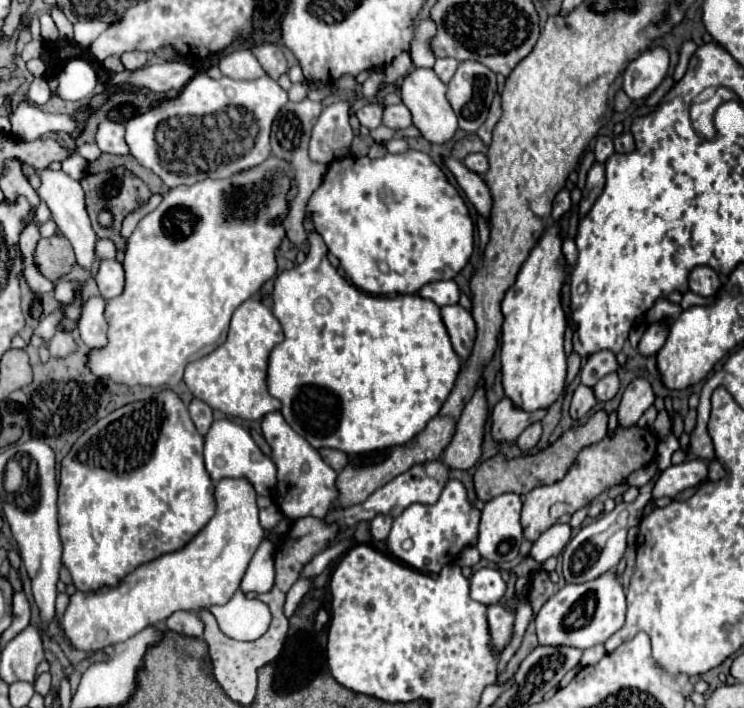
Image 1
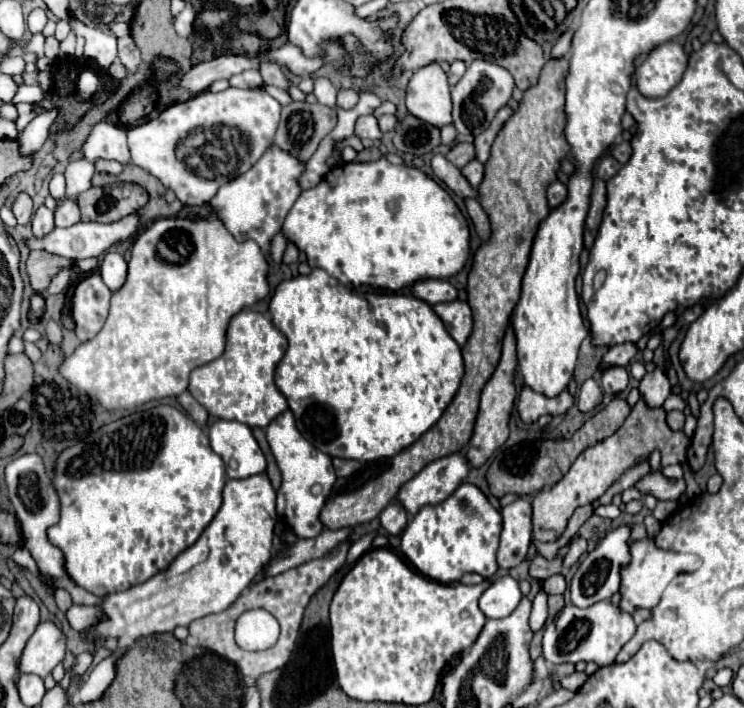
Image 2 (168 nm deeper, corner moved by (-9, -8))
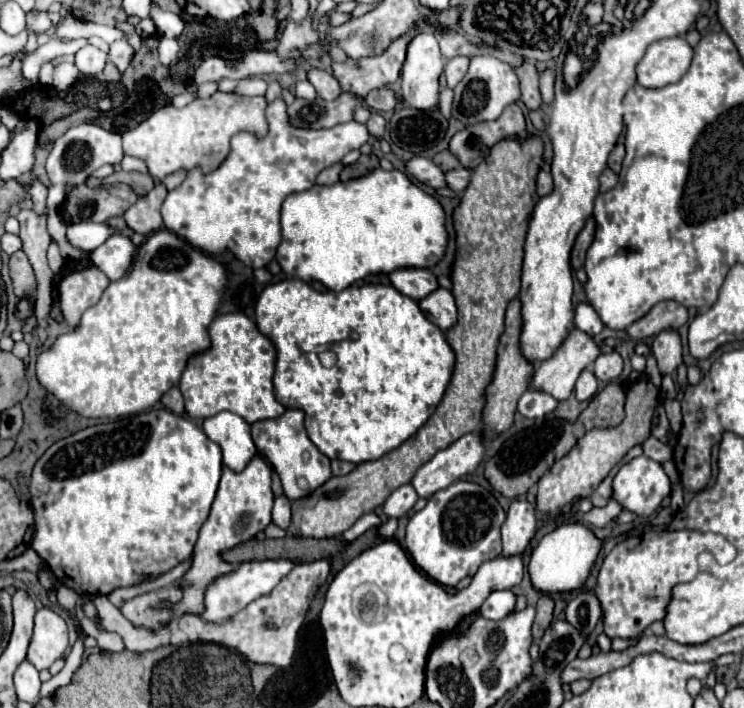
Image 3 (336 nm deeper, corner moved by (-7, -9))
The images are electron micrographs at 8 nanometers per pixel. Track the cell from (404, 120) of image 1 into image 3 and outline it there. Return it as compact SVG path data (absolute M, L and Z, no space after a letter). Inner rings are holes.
M373 112L373 116L369 118L369 122L367 122L367 130L369 130L369 134L371 136L377 136L377 138L381 138L383 136L383 132L385 132L385 118L379 114L379 112Z

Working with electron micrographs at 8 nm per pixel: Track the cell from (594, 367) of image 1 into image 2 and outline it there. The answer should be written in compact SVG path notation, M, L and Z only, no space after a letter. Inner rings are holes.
M621 343L621 345L613 345L607 355L603 357L603 365L621 365L625 367L631 357L637 353L637 345L635 343Z

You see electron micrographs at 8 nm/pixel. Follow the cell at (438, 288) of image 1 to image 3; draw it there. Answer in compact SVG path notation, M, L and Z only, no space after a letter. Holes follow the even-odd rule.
M427 268L395 270L393 274L389 274L389 278L391 278L393 288L397 288L401 294L405 294L413 300L421 300L439 288L435 274Z

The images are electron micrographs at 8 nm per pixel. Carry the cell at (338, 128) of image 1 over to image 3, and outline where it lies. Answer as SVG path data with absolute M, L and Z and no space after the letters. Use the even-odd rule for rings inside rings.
M309 70L307 78L315 86L315 90L321 98L339 98L343 94L343 90L333 74L327 74L323 70Z

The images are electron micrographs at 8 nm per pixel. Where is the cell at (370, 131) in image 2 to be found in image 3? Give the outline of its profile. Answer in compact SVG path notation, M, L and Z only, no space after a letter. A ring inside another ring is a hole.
M275 100L269 104L267 120L269 120L269 134L263 140L257 140L253 134L247 132L237 134L231 140L229 158L215 172L203 176L199 170L191 170L183 180L183 184L167 194L161 206L161 216L167 230L183 236L187 242L191 242L195 248L207 254L219 254L223 250L231 250L241 262L245 262L251 268L265 268L275 258L275 250L281 238L279 212L285 198L289 194L309 190L323 168L341 162L349 150L361 148L369 140L367 126L357 120L349 120L345 124L327 130L295 130L287 122L283 100Z

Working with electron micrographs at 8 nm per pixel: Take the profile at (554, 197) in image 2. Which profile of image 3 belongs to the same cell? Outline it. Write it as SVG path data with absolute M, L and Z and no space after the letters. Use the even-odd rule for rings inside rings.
M541 170L537 176L537 194L539 196L547 196L553 192L553 178L547 170Z

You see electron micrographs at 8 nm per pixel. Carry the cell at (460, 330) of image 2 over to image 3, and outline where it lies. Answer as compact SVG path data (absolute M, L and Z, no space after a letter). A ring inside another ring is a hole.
M439 288L435 290L435 294L429 294L427 298L419 300L419 308L443 332L447 332L457 324L457 304L453 294L445 288Z

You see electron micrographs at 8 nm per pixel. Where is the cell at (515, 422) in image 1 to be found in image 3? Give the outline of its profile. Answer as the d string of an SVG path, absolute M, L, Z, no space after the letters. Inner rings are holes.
M575 328L569 336L567 336L567 342L563 342L563 346L553 354L553 358L549 358L547 362L539 362L535 364L535 370L533 370L533 376L529 380L529 390L539 390L539 392L547 392L551 394L555 400L563 402L571 396L573 388L575 388L575 382L579 378L579 374L587 368L587 364L591 364L595 358L599 356L599 346L595 344L595 340L581 332L579 328Z

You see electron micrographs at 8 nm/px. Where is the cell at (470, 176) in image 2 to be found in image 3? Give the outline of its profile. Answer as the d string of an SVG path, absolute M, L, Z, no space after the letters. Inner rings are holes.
M455 168L455 170L449 170L445 174L447 178L447 184L451 190L455 192L463 192L467 186L469 186L469 180L471 180L471 170L467 168Z

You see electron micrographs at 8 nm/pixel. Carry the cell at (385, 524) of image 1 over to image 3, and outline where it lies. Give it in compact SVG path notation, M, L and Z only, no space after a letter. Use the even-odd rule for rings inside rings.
M409 484L399 486L383 504L383 514L387 518L401 518L411 510L411 506L417 502L417 498L419 496L415 494L415 490Z

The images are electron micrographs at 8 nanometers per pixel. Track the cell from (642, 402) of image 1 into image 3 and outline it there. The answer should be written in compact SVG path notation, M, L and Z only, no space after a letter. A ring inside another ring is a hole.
M665 330L653 340L653 356L659 366L659 374L667 376L681 364L681 338L675 330Z

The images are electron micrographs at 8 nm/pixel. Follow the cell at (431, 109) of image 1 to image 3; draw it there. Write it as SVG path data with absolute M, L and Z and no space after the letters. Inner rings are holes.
M429 32L417 34L407 48L407 60L401 70L403 100L417 110L437 110L439 76L443 68L445 64L439 52L437 38Z

